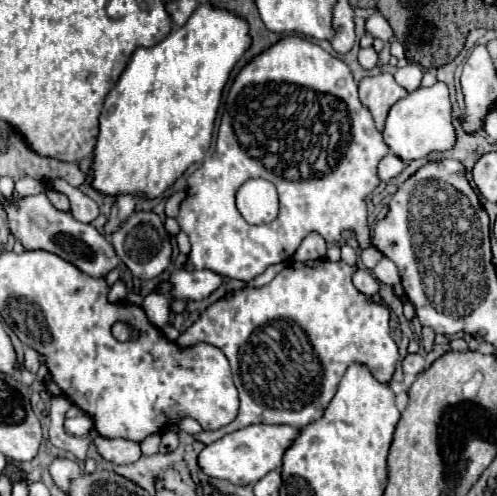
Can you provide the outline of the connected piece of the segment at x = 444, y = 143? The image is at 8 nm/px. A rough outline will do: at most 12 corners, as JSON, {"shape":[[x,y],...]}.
{"shape":[[447,84],[393,104],[383,140],[403,160],[457,142]]}

